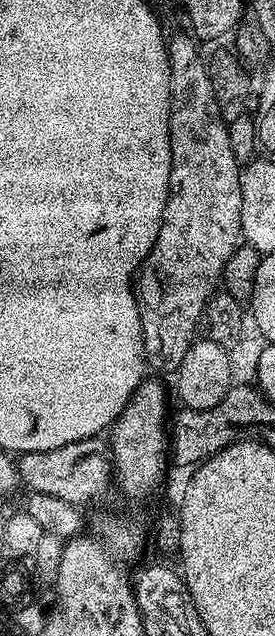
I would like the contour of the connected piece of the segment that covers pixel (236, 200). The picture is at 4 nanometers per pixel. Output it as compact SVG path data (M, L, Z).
M186 30L170 32L169 38L167 39L167 56L169 57L169 93L171 94L171 116L169 117L169 129L171 130L171 172L169 173L169 193L167 194L167 200L165 201L165 213L161 217L161 225L159 226L159 232L157 233L157 241L153 245L153 249L145 257L142 267L139 268L139 274L133 284L135 289L135 307L139 310L139 316L141 317L141 337L143 338L143 357L148 368L151 367L155 371L168 371L168 373L174 373L179 370L181 361L185 357L185 353L191 348L192 343L196 342L197 334L195 335L195 330L200 330L201 324L200 319L203 315L203 311L206 309L208 301L210 301L212 295L214 295L219 286L219 278L223 275L223 270L227 267L227 262L235 255L235 250L238 249L239 243L241 247L241 240L243 239L243 230L241 229L241 181L239 180L241 174L241 164L238 159L235 158L233 153L233 145L229 145L229 133L227 132L228 120L221 113L221 109L217 105L217 97L213 97L213 85L211 84L211 72L209 70L208 64L203 63L203 55L199 52L200 44L196 42L194 38Z

